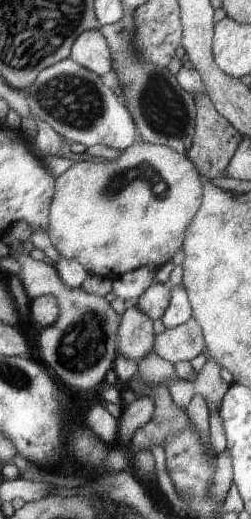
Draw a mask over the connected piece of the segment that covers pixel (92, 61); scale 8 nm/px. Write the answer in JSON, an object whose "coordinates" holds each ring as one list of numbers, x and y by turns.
{"coordinates":[[89,29,81,34,73,43,70,57,100,77,112,69,112,51,100,29]]}

